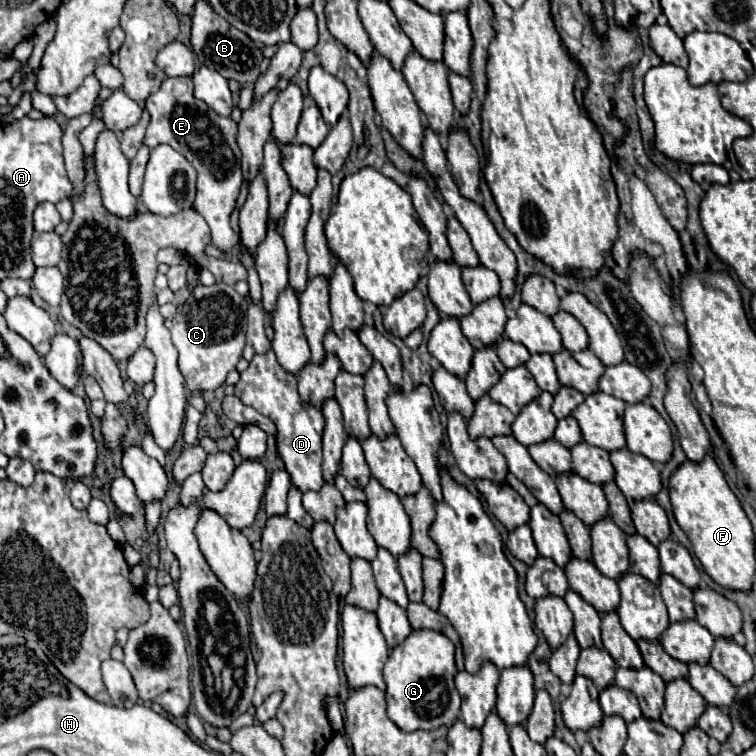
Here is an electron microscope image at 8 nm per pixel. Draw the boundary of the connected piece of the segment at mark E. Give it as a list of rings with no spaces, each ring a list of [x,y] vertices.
[[[168,77],[164,79],[164,83],[160,85],[158,91],[154,91],[148,99],[146,99],[146,109],[150,111],[152,119],[150,125],[146,129],[146,137],[144,143],[154,149],[156,145],[170,145],[174,147],[178,153],[182,153],[198,171],[198,193],[196,193],[196,201],[194,201],[194,209],[206,219],[206,223],[212,229],[212,245],[218,247],[222,253],[232,251],[238,245],[238,235],[232,231],[230,227],[230,213],[236,207],[236,199],[240,195],[240,185],[244,181],[242,171],[240,171],[240,149],[236,145],[236,123],[230,117],[222,117],[216,115],[216,111],[212,111],[204,101],[196,99],[192,93],[192,79],[190,77]]]

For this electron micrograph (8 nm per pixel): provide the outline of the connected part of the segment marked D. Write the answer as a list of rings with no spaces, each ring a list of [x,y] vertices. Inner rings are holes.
[[[272,349],[256,355],[250,361],[250,367],[240,375],[236,393],[240,395],[240,401],[244,405],[250,405],[252,409],[270,417],[276,423],[278,453],[286,465],[286,471],[292,477],[292,485],[296,485],[300,491],[308,491],[308,489],[318,491],[324,485],[324,479],[322,479],[324,417],[320,407],[314,407],[300,399],[296,389],[296,377],[280,367]]]

